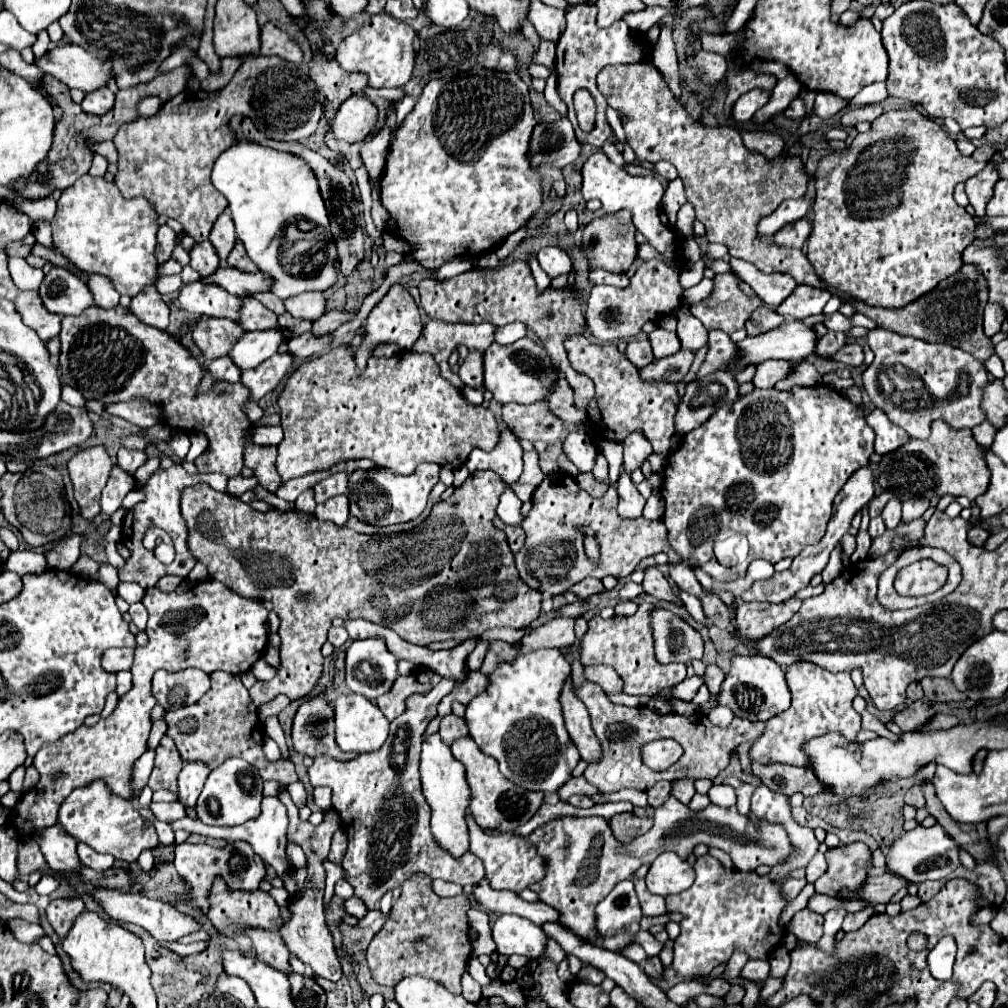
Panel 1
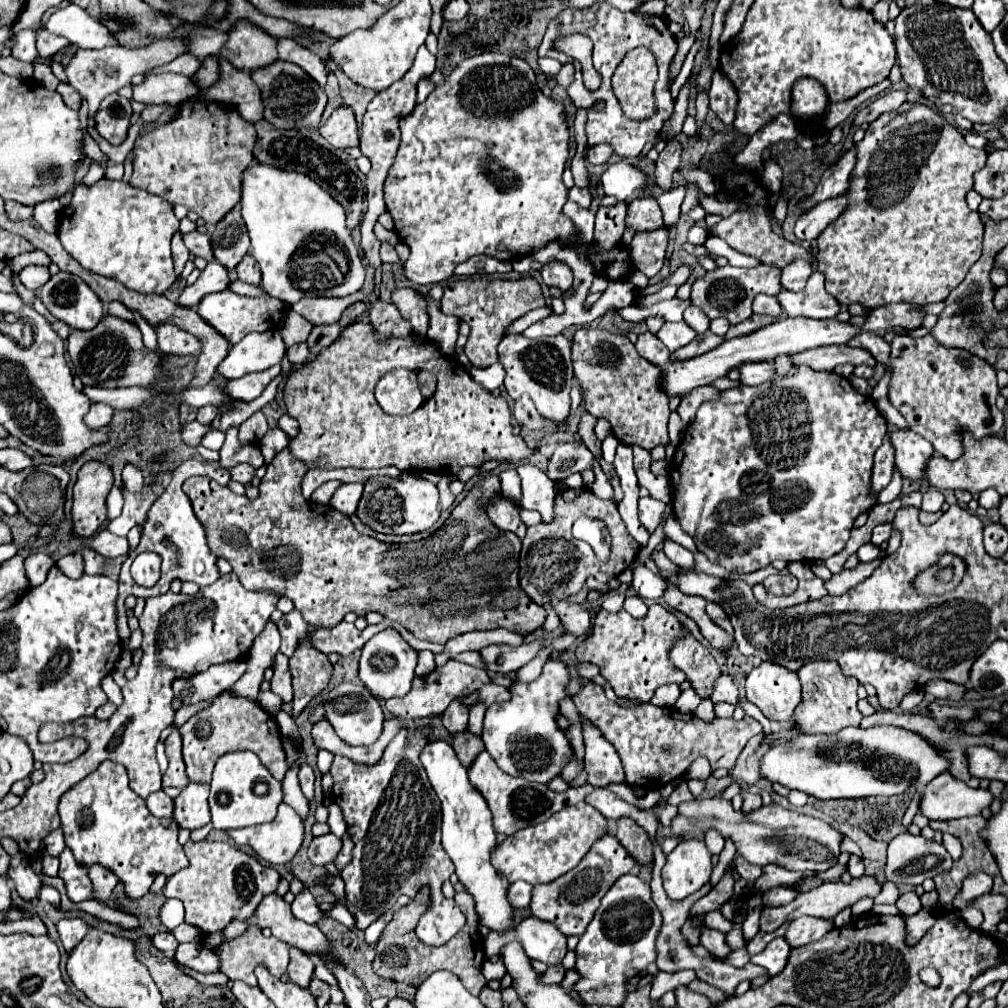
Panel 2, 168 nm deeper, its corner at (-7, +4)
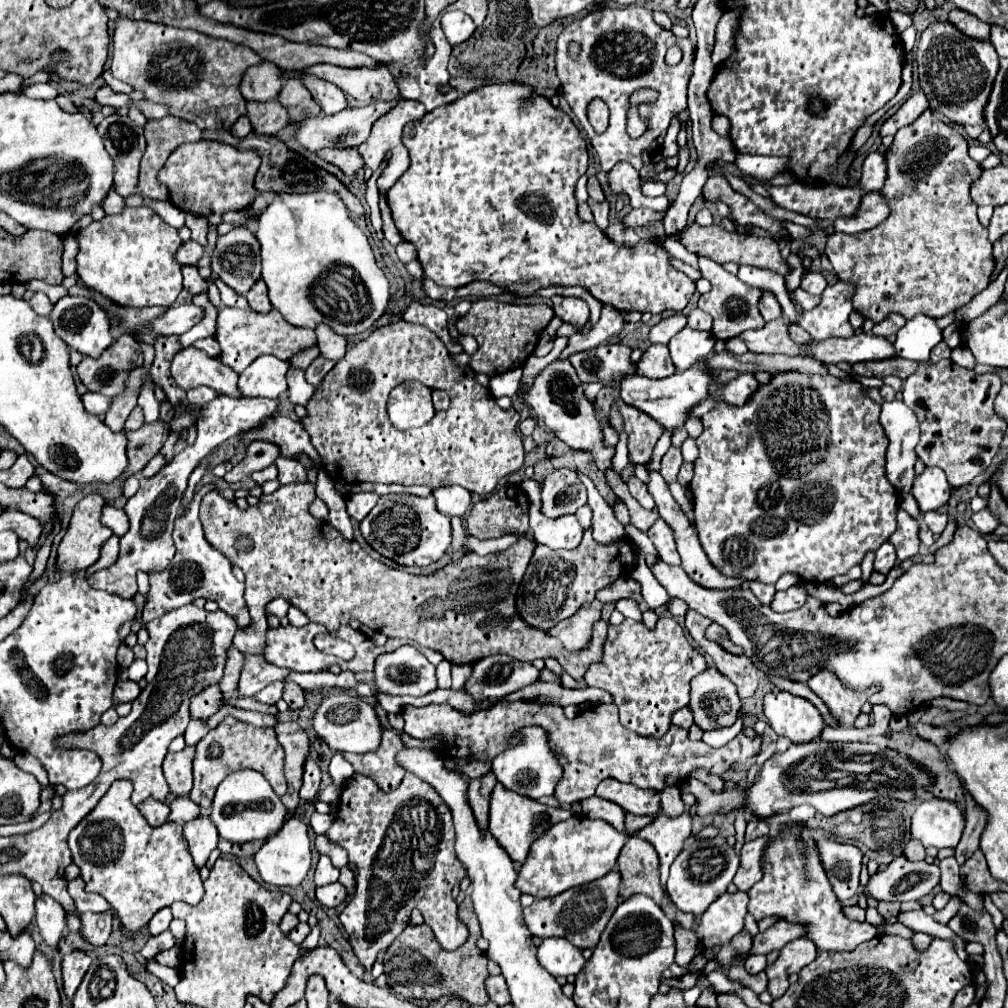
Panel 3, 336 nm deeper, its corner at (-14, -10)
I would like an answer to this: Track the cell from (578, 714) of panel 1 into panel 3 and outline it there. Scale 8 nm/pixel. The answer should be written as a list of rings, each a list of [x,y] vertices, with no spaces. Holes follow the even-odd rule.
[[[602,780],[596,788],[596,796],[606,798],[638,816],[660,816],[660,794],[656,790],[642,790],[618,780]]]

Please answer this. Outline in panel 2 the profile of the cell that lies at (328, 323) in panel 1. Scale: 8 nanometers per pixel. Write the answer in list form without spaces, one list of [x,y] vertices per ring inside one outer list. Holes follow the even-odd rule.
[[[335,322],[335,324],[317,324],[317,326],[313,326],[313,330],[311,330],[311,334],[309,334],[309,338],[307,338],[307,344],[309,344],[309,350],[313,352],[313,354],[319,354],[323,348],[327,348],[339,334],[341,334],[341,326],[339,326],[339,322]]]

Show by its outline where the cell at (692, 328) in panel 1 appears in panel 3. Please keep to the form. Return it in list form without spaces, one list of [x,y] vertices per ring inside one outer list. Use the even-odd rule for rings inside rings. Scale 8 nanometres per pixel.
[[[696,308],[688,314],[688,326],[694,330],[712,330],[712,316],[708,316],[704,310]]]

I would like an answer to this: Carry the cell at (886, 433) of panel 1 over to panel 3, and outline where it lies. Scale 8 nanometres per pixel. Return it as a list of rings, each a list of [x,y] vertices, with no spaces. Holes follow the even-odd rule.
[[[926,468],[912,486],[912,494],[922,512],[932,512],[944,506],[950,498],[952,486],[948,484],[944,470],[940,468]]]

